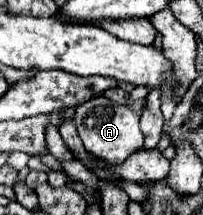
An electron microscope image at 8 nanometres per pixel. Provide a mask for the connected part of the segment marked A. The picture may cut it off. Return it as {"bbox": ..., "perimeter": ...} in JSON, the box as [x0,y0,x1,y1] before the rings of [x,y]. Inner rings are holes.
{"bbox":[73,97,143,165],"perimeter":[[[95,97],[95,99],[79,105],[73,121],[77,125],[77,131],[79,131],[79,137],[85,145],[85,149],[105,163],[121,165],[131,153],[135,153],[143,147],[143,133],[139,129],[139,115],[133,113],[127,105],[113,103],[107,97]]]}

